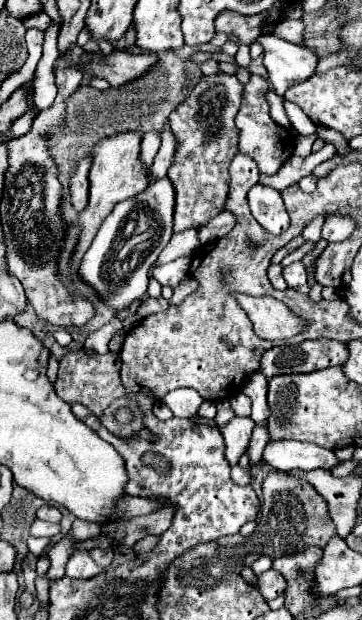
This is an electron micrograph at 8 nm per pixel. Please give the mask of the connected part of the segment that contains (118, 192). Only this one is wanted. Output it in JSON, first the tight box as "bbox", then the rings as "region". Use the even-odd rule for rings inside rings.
{"bbox":[73,133,149,265],"region":[[[137,133],[113,135],[113,139],[103,139],[101,143],[97,143],[97,147],[93,147],[91,171],[89,171],[89,205],[79,215],[79,221],[83,225],[83,233],[79,237],[73,265],[81,263],[81,257],[89,249],[89,243],[93,241],[95,231],[101,227],[103,219],[113,211],[113,207],[119,201],[141,193],[147,187],[149,179],[147,179],[147,171],[145,171],[145,165],[141,161],[139,153],[141,153],[141,135],[137,135]]]}

